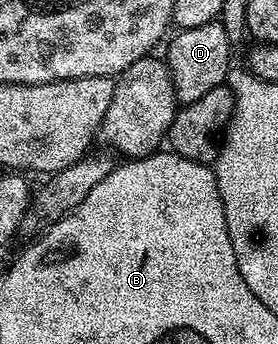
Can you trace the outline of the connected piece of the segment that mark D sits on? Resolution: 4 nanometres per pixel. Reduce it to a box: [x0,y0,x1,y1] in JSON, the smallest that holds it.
[165,19,233,105]

